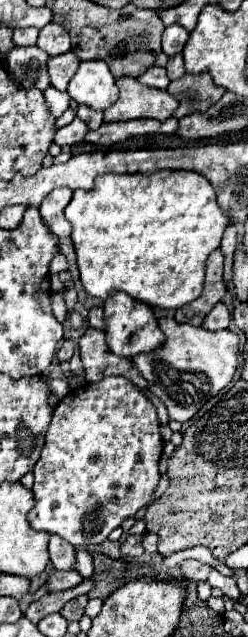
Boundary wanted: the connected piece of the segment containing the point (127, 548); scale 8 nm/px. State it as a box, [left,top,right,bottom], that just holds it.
[121,532,145,558]

